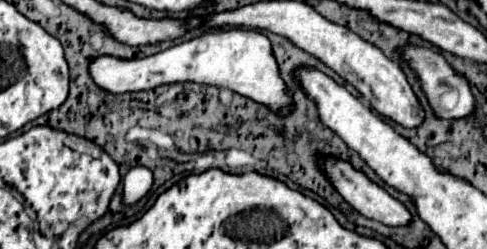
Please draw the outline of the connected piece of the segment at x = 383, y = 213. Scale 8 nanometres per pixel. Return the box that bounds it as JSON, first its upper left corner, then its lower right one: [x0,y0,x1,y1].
[323,159,413,227]

